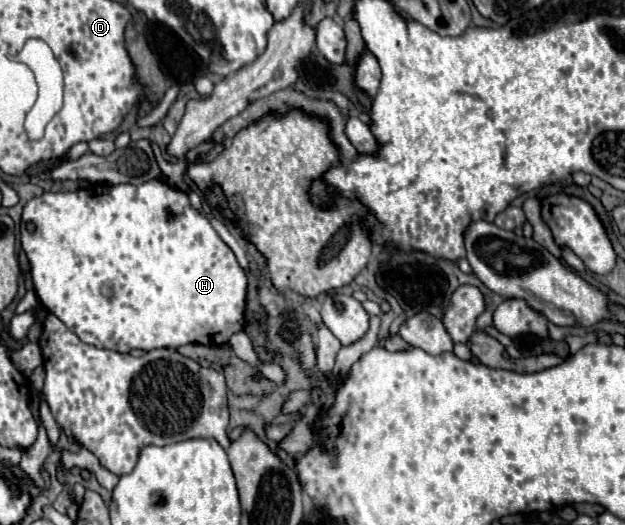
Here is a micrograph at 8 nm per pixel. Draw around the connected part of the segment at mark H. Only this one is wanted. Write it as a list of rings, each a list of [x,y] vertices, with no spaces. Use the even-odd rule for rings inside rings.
[[[148,181],[142,185],[90,185],[86,189],[76,191],[58,191],[58,193],[42,193],[40,197],[30,199],[24,205],[22,213],[22,249],[28,255],[30,271],[34,279],[36,293],[42,301],[42,305],[54,313],[72,333],[78,335],[78,339],[86,345],[94,345],[100,349],[112,349],[120,353],[128,353],[132,349],[152,351],[160,347],[178,349],[188,343],[200,343],[210,347],[222,347],[230,341],[234,333],[244,331],[244,327],[250,323],[248,309],[246,309],[246,295],[248,295],[248,277],[244,269],[240,267],[234,251],[220,239],[220,235],[214,231],[208,219],[204,219],[192,205],[184,191],[174,189],[162,181]],[[174,211],[176,219],[168,219],[166,213]],[[24,223],[34,223],[34,231],[24,231]],[[104,285],[110,285],[110,291],[104,293]]]

